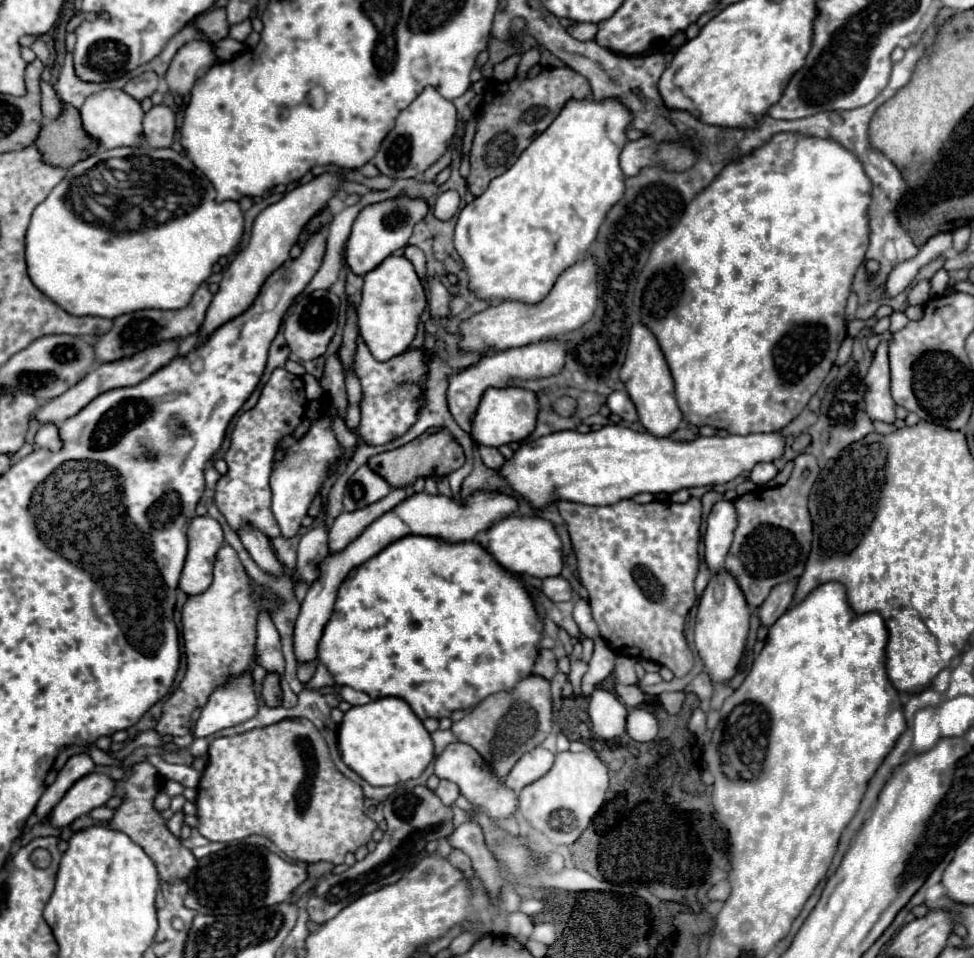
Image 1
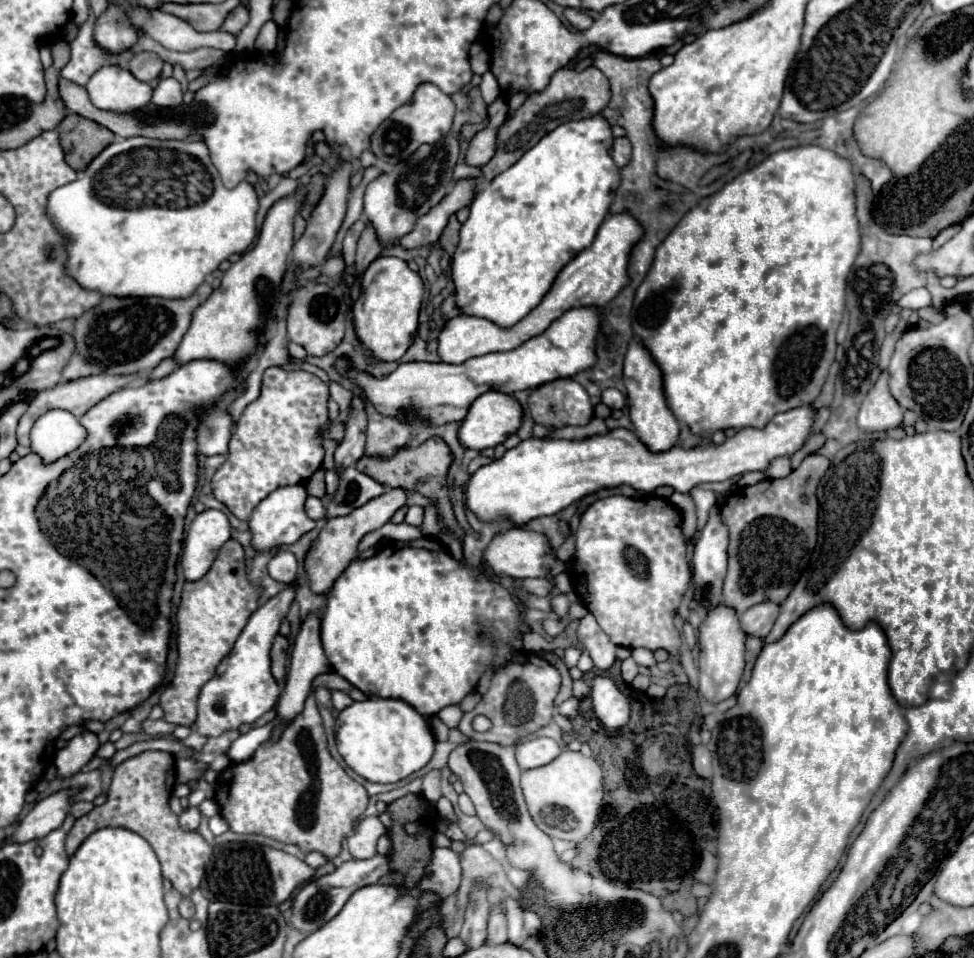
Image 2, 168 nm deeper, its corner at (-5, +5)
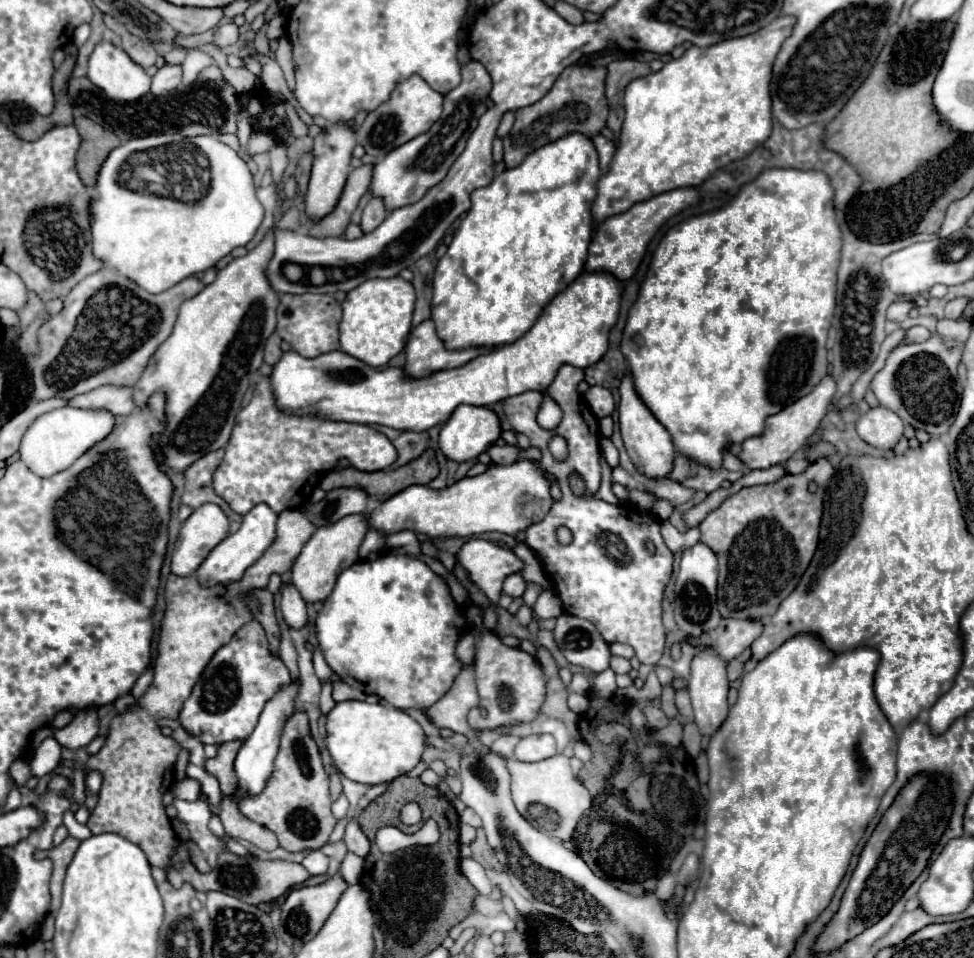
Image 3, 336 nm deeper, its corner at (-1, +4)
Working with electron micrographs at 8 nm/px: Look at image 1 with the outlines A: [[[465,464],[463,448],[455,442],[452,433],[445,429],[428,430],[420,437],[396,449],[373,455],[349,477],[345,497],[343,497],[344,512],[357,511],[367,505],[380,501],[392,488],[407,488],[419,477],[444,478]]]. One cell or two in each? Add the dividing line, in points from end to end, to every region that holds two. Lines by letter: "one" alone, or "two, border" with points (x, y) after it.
A: two, border (366, 463), (379, 475), (391, 488)

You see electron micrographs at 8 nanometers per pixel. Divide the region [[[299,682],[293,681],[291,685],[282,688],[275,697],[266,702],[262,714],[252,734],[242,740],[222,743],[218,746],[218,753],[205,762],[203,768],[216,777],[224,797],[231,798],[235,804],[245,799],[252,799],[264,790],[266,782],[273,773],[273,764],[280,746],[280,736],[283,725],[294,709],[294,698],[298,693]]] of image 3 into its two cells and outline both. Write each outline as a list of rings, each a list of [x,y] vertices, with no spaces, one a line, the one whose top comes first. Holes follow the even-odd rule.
[[[293,681],[291,685],[282,688],[275,697],[266,702],[262,714],[252,734],[243,741],[234,760],[234,774],[236,775],[236,787],[231,802],[241,803],[245,799],[252,799],[264,790],[266,782],[273,773],[273,764],[280,746],[280,736],[283,725],[290,717],[294,709],[294,698],[298,693],[299,682]]]
[[[234,740],[220,744],[216,756],[206,760],[203,767],[210,775],[216,777],[223,796],[227,798],[231,798],[236,787],[234,760],[242,743],[242,740]]]

